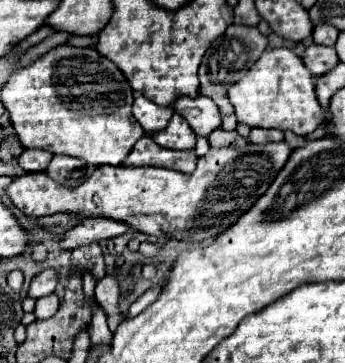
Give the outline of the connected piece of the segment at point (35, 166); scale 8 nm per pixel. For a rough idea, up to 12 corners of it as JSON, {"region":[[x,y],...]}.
{"region":[[24,149],[18,165],[28,173],[44,171],[52,153]]}

